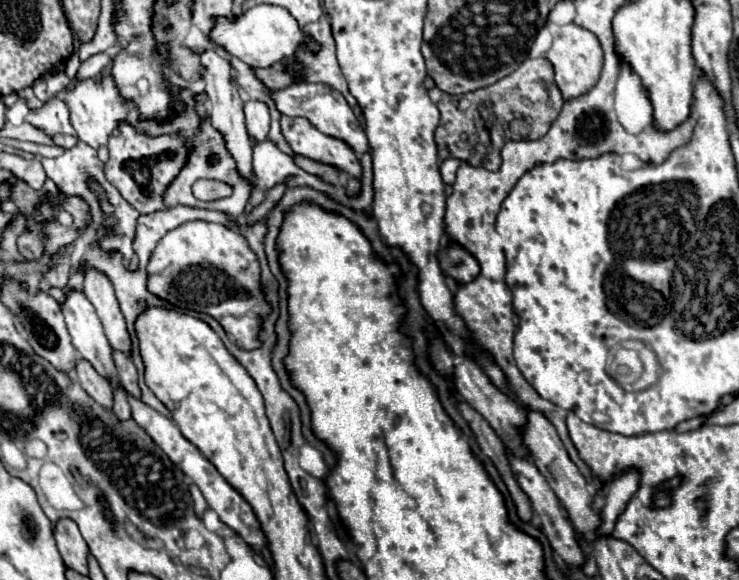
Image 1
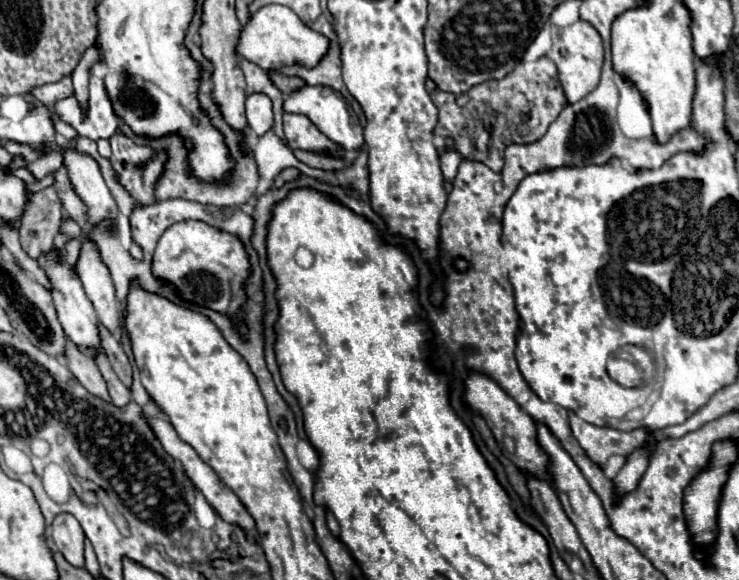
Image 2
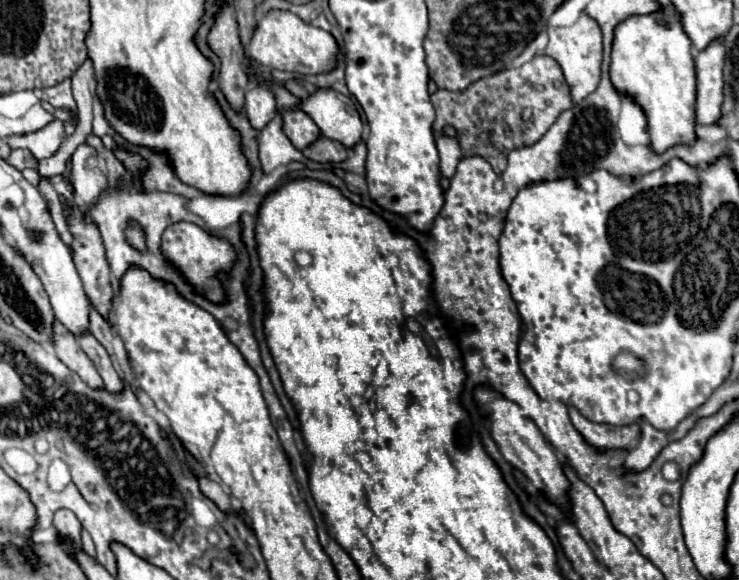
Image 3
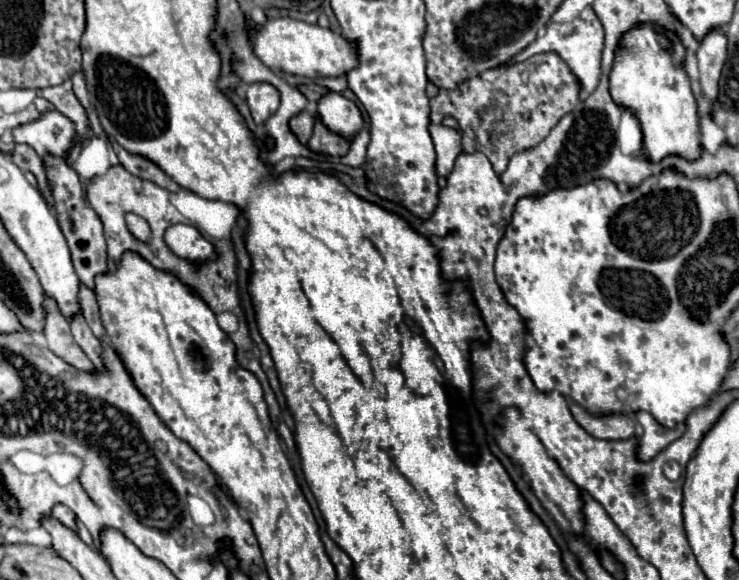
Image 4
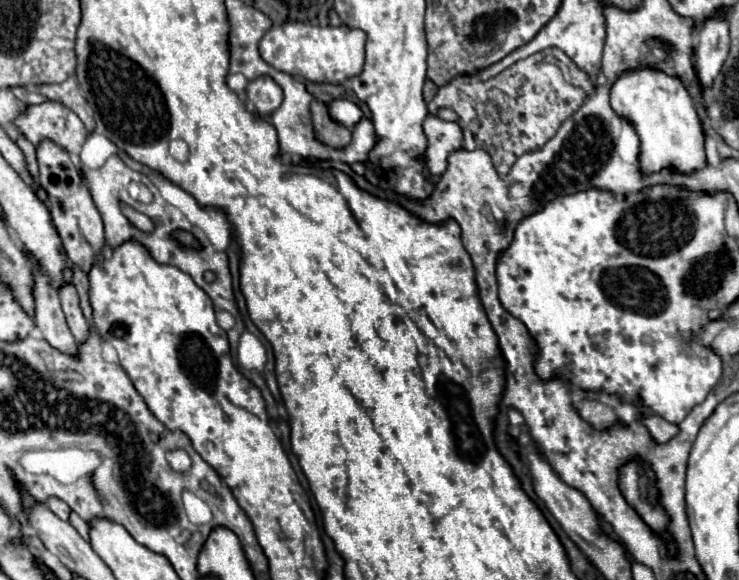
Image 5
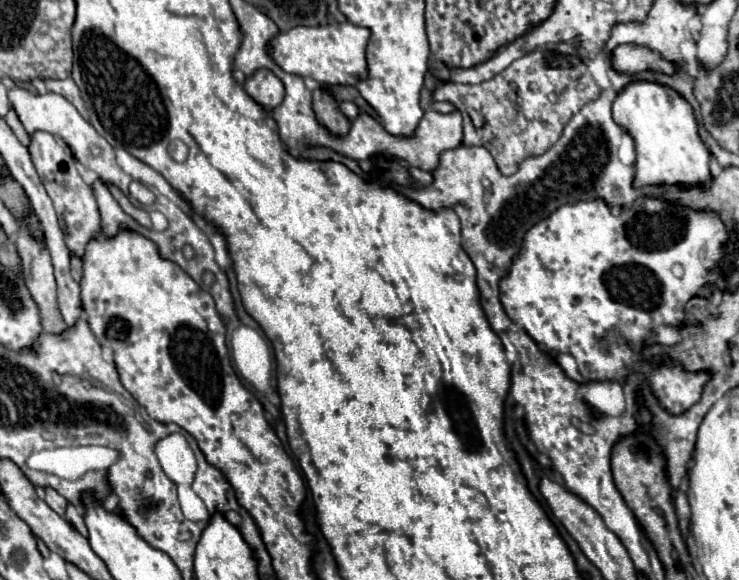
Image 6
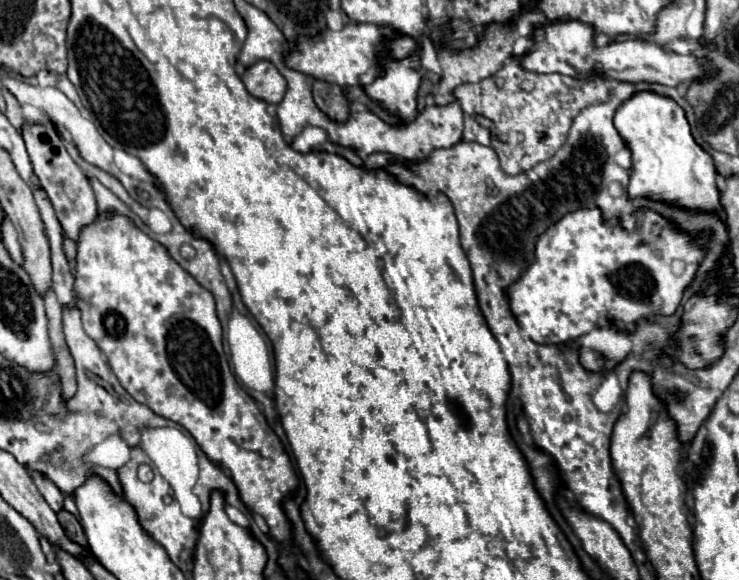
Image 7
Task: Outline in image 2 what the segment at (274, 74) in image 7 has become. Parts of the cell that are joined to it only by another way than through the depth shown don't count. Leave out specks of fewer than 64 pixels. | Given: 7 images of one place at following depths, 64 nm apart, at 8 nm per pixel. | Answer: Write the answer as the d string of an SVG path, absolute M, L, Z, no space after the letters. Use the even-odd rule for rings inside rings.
M252 94L246 98L246 118L248 128L258 136L264 136L272 128L272 102L264 94Z

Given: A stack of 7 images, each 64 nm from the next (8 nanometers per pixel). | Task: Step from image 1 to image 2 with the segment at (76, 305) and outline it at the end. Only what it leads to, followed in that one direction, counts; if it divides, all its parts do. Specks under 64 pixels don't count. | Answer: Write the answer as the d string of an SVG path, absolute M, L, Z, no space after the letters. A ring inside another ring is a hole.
M48 252L46 254L46 262L42 264L42 268L46 268L46 274L50 278L50 282L54 284L54 290L52 290L52 298L54 298L54 304L56 304L56 312L60 316L60 322L64 326L64 332L68 334L68 338L80 348L82 354L86 354L88 358L96 360L98 354L104 354L104 348L102 348L102 338L100 338L100 330L98 330L98 316L96 316L96 310L92 306L92 302L88 300L88 296L84 294L84 288L80 284L80 280L72 274L70 266L68 264L54 264L54 258L56 254Z

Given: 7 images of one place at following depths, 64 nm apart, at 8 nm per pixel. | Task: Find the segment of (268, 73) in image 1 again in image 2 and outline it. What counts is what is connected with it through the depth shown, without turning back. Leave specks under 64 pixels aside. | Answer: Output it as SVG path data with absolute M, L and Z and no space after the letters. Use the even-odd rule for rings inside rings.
M270 70L268 76L270 76L272 84L274 84L282 94L290 94L292 90L304 86L304 80L300 80L300 78L296 78L296 76L286 76L286 74L280 74L280 72L274 72L274 70Z

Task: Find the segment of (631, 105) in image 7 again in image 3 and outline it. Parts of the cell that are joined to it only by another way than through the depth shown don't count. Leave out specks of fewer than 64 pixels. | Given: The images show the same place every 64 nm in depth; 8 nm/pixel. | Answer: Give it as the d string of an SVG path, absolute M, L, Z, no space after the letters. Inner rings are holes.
M658 8L652 14L644 16L628 16L620 22L614 30L614 44L612 44L612 64L610 76L616 90L634 98L642 110L646 112L650 144L656 152L664 152L672 144L690 144L694 140L694 100L696 100L696 76L694 76L694 58L690 52L690 38L684 32L682 20L676 18L676 12L670 8Z

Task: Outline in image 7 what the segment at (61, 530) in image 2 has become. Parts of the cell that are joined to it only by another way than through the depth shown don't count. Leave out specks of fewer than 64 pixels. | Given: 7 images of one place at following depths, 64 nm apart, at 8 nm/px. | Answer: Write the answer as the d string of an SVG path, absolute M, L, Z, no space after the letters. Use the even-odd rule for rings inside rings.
M32 472L32 478L34 478L34 482L38 486L38 492L42 494L42 498L50 504L50 508L54 512L62 512L64 510L64 496L62 496L62 492L50 480L46 480L44 476L40 476L36 472Z

